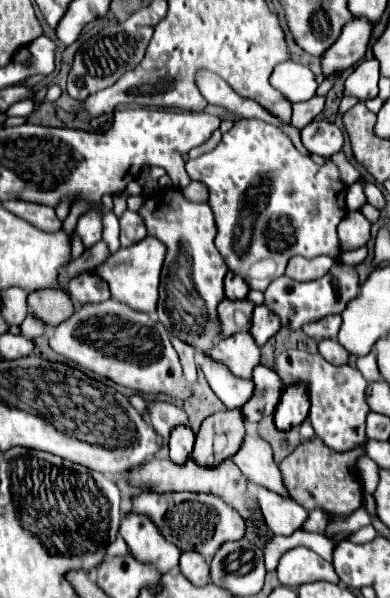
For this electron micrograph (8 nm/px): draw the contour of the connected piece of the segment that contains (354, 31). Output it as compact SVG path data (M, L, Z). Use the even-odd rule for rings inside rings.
M352 20L344 26L340 40L326 50L322 58L322 70L324 76L330 76L334 72L344 72L356 62L360 62L366 54L370 34L374 24L370 20Z

